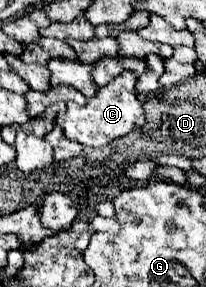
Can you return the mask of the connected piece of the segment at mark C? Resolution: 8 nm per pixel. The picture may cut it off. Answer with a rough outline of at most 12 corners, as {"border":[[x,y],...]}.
{"border":[[135,72],[119,74],[85,106],[67,102],[69,140],[105,146],[145,124]]}

